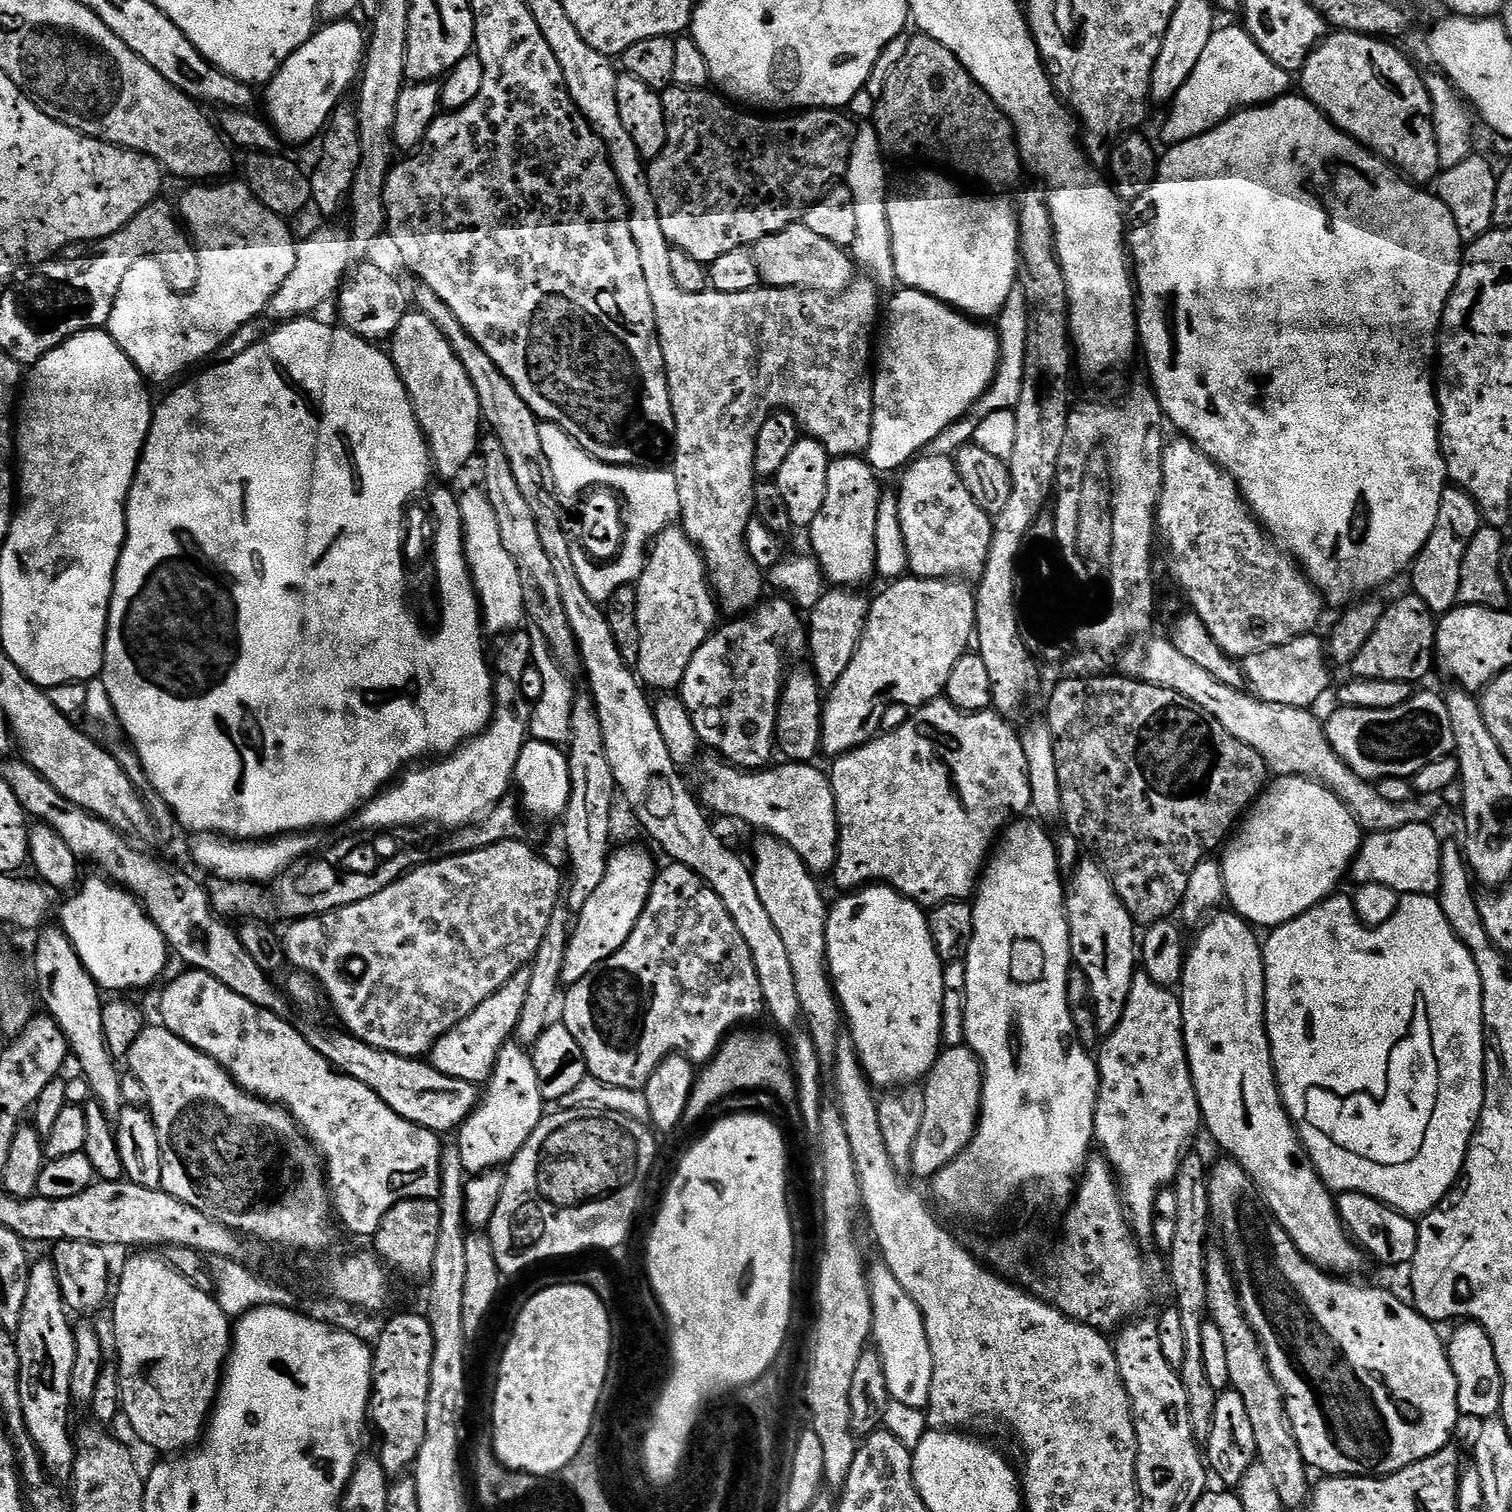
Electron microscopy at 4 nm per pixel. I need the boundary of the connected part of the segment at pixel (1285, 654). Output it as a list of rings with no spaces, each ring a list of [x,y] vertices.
[[[1316,634],[1299,636],[1282,646],[1274,646],[1270,650],[1243,657],[1242,667],[1247,687],[1256,699],[1278,706],[1311,709],[1312,703],[1328,688],[1326,644]]]

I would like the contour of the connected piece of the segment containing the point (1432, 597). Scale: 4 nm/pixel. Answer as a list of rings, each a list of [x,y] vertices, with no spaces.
[[[1445,487],[1442,502],[1438,502],[1438,522],[1434,522],[1434,530],[1430,530],[1430,538],[1426,538],[1426,546],[1416,555],[1410,565],[1412,572],[1411,591],[1434,614],[1443,614],[1452,611],[1458,604],[1458,581],[1462,579],[1462,558],[1466,558],[1466,546],[1470,546],[1470,538],[1478,534],[1482,527],[1480,511],[1461,488]]]

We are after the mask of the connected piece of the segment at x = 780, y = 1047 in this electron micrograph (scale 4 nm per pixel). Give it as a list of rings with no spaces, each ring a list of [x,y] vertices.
[[[744,1030],[729,1032],[720,1041],[720,1049],[699,1069],[690,1090],[690,1102],[686,1102],[686,1114],[682,1114],[682,1125],[698,1123],[715,1104],[722,1103],[735,1092],[769,1092],[778,1103],[795,1105],[796,1075],[792,1069],[792,1053],[785,1041],[775,1031],[740,1031]]]

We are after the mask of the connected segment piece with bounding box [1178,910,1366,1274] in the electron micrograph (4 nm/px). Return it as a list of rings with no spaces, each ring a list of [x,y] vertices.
[[[1231,910],[1217,911],[1197,932],[1200,933],[1197,934],[1196,941],[1193,944],[1191,941],[1184,958],[1184,973],[1178,985],[1178,995],[1180,1005],[1182,1006],[1184,1045],[1186,1046],[1186,1054],[1188,1055],[1188,1065],[1192,1071],[1194,1090],[1200,1103],[1200,1115],[1202,1117],[1203,1127],[1206,1129],[1206,1132],[1208,1128],[1209,1134],[1228,1151],[1225,1153],[1231,1159],[1236,1160],[1242,1166],[1242,1170],[1246,1170],[1248,1177],[1260,1189],[1260,1199],[1272,1211],[1272,1217],[1282,1225],[1286,1230],[1286,1234],[1290,1234],[1290,1238],[1294,1242],[1296,1249],[1311,1264],[1317,1264],[1325,1272],[1331,1272],[1333,1274],[1352,1274],[1348,1272],[1356,1272],[1363,1266],[1364,1260],[1366,1261],[1365,1253],[1361,1251],[1356,1241],[1352,1239],[1348,1229],[1341,1224],[1340,1213],[1336,1210],[1333,1193],[1329,1192],[1328,1187],[1322,1182],[1322,1178],[1316,1173],[1316,1168],[1312,1165],[1312,1159],[1308,1157],[1308,1151],[1305,1150],[1304,1143],[1300,1141],[1300,1136],[1296,1132],[1296,1126],[1292,1123],[1292,1119],[1288,1117],[1284,1099],[1281,1098],[1280,1088],[1276,1084],[1276,1071],[1272,1065],[1272,1051],[1270,1050],[1270,1042],[1268,1041],[1268,1032],[1264,1028],[1264,991],[1266,990],[1266,978],[1264,977],[1264,949],[1262,947],[1261,937],[1258,938],[1255,936],[1257,933],[1254,931],[1253,925],[1243,920],[1240,916],[1237,916]]]

